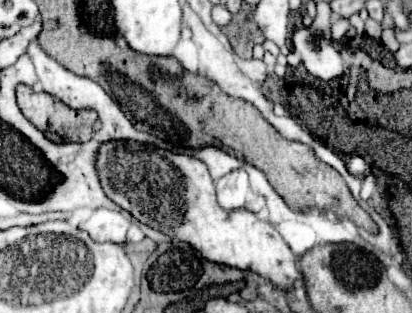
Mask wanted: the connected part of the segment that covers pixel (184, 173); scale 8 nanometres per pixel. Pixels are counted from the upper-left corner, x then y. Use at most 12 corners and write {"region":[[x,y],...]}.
{"region":[[104,143],[106,195],[212,263],[292,291],[300,257],[202,161]]}

